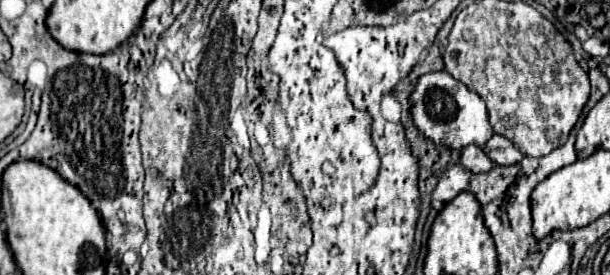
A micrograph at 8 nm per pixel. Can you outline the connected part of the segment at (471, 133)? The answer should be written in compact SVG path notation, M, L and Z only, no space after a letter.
M447 71L421 75L411 95L411 103L413 103L411 115L419 133L433 141L435 145L445 145L449 149L465 149L467 145L475 143L479 147L485 147L485 143L495 133L493 127L489 125L485 101L477 93L461 85L461 81L453 79Z

